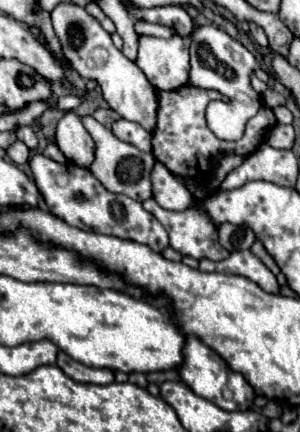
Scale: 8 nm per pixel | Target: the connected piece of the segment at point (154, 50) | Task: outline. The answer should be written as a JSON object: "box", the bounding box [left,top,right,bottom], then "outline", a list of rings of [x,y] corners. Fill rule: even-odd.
{"box":[136,34,188,90],"outline":[[[178,34],[168,40],[140,36],[136,64],[158,90],[176,90],[188,82],[188,48]]]}

